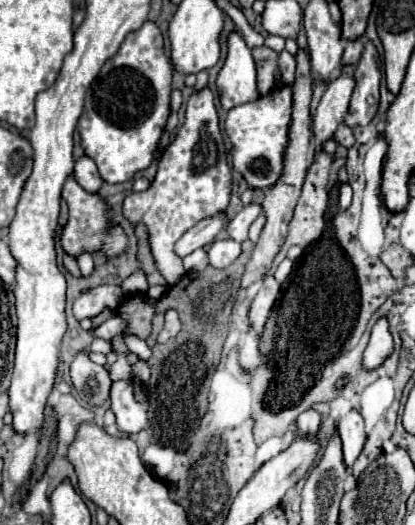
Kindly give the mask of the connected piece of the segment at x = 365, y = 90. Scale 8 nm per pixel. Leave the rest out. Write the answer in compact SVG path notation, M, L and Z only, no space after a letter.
M371 41L365 43L365 51L357 63L355 81L357 81L357 87L351 95L349 113L345 119L345 123L349 127L367 125L377 113L381 69L379 69L379 61L377 61L377 49Z

